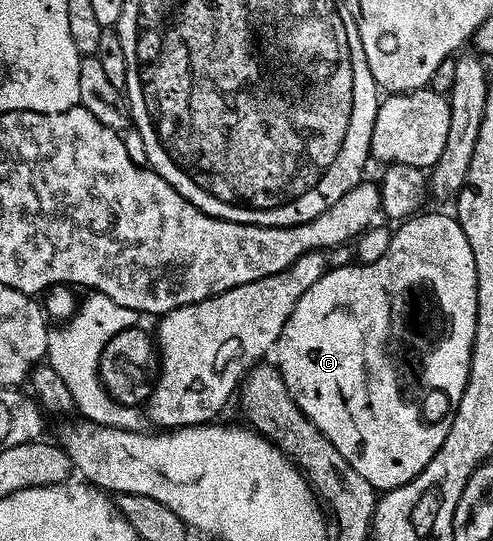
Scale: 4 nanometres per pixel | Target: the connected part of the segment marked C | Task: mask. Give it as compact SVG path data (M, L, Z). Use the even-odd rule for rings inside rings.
M440 213L432 217L428 225L433 233L412 233L409 237L396 237L388 245L388 250L377 261L369 265L344 265L341 269L329 268L313 286L310 286L298 299L293 313L286 319L286 327L279 341L274 346L275 364L280 370L282 379L298 407L334 443L338 455L346 459L374 487L385 490L402 487L417 477L430 463L430 455L436 454L437 444L444 440L441 429L419 429L416 425L403 425L396 421L384 409L375 409L368 405L368 397L364 393L364 380L360 377L360 333L364 333L364 325L368 325L368 317L372 313L380 313L389 308L388 293L400 293L403 289L412 289L415 285L429 285L436 296L435 304L446 312L452 313L454 328L452 337L444 337L444 345L440 345L440 353L432 357L432 385L440 385L448 389L452 397L461 399L466 383L469 382L472 366L472 349L474 335L477 334L477 268L474 262L474 251L470 251L470 239L466 239L466 231L462 231L455 216Z

